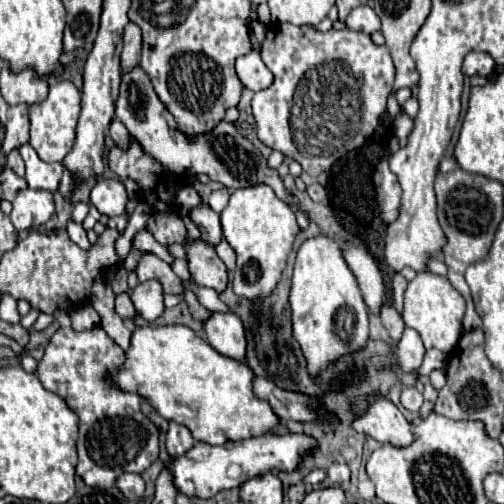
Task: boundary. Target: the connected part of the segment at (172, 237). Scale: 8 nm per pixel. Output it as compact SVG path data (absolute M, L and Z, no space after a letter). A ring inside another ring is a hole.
M156 213L148 219L148 229L154 233L156 241L162 245L172 243L184 243L186 239L186 227L180 215L168 215L168 213Z

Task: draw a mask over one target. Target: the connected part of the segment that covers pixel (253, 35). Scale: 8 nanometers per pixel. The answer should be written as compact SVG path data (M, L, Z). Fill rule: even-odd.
M252 21L250 23L250 41L252 41L252 49L260 49L262 47L262 41L264 41L264 35L266 35L266 27L258 21Z

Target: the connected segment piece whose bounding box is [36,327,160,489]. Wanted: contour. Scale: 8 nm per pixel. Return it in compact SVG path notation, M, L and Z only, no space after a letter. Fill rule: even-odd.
M60 327L36 369L44 389L60 395L80 419L76 473L86 485L102 489L114 487L116 479L126 471L146 471L158 459L158 427L140 411L140 395L112 387L112 371L116 367L124 367L124 351L102 327L86 331Z

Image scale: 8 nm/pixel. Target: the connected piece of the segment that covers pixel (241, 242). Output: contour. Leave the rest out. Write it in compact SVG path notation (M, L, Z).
M252 185L232 191L230 203L222 211L220 219L224 237L238 255L232 283L234 293L248 299L270 295L280 281L280 275L286 267L286 257L292 249L296 233L300 231L296 223L296 213L288 203L278 199L268 185Z

